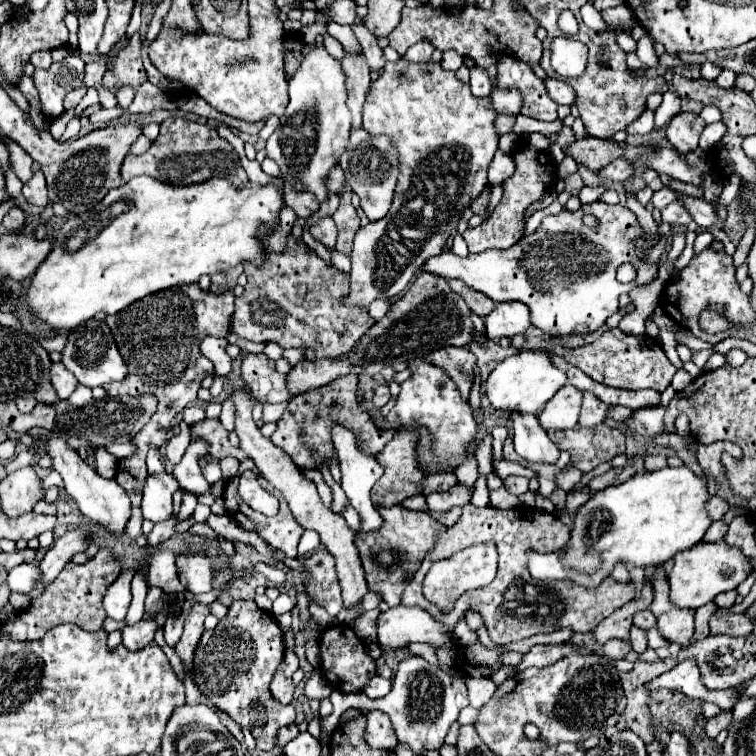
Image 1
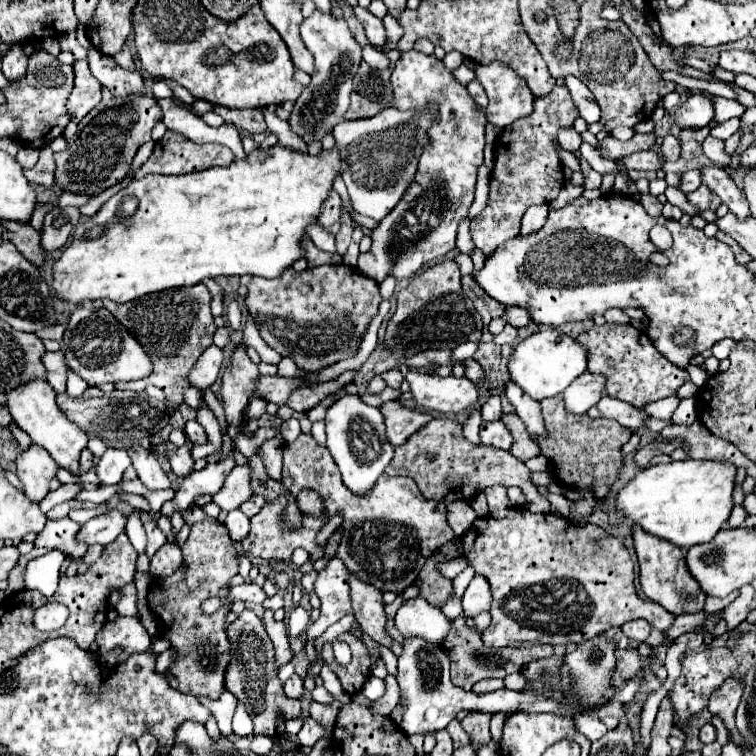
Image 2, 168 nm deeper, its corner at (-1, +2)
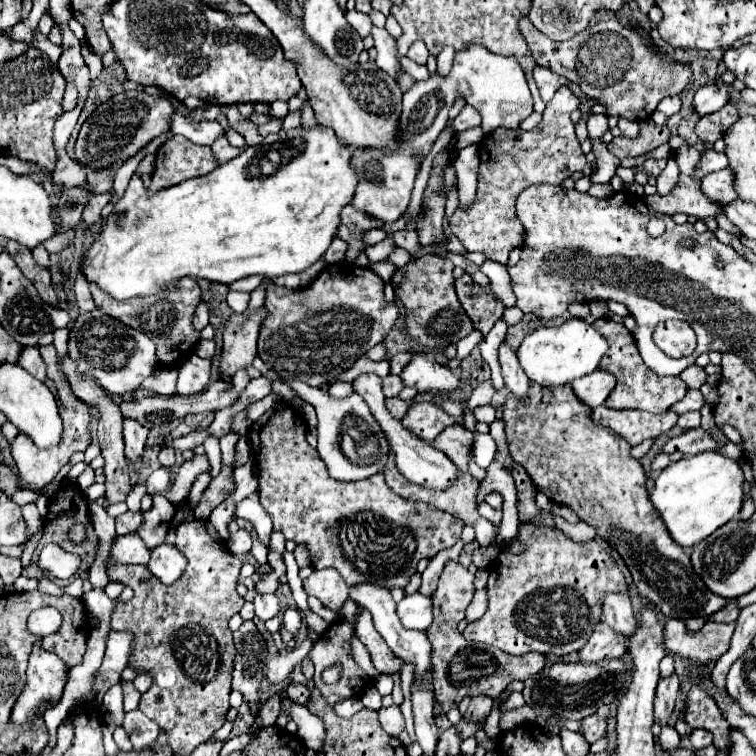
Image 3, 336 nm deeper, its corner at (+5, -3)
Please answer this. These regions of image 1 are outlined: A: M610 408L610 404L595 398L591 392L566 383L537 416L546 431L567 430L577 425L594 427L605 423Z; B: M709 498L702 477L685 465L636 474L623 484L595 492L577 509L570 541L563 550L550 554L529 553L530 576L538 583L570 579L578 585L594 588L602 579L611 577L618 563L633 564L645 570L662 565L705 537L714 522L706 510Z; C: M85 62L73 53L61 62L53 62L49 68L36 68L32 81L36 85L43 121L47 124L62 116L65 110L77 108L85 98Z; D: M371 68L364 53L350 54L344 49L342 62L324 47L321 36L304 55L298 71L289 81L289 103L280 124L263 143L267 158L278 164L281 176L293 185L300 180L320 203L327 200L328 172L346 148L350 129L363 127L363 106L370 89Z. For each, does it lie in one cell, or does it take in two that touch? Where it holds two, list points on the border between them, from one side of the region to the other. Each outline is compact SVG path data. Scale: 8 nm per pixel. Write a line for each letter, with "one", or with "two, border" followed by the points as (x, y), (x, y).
A: two, border (583, 391), (580, 408), (578, 424)
B: one
C: two, border (83, 85), (74, 87), (63, 98), (62, 104), (65, 109)
D: two, border (341, 62), (341, 68), (346, 75), (346, 104), (350, 113), (351, 128)

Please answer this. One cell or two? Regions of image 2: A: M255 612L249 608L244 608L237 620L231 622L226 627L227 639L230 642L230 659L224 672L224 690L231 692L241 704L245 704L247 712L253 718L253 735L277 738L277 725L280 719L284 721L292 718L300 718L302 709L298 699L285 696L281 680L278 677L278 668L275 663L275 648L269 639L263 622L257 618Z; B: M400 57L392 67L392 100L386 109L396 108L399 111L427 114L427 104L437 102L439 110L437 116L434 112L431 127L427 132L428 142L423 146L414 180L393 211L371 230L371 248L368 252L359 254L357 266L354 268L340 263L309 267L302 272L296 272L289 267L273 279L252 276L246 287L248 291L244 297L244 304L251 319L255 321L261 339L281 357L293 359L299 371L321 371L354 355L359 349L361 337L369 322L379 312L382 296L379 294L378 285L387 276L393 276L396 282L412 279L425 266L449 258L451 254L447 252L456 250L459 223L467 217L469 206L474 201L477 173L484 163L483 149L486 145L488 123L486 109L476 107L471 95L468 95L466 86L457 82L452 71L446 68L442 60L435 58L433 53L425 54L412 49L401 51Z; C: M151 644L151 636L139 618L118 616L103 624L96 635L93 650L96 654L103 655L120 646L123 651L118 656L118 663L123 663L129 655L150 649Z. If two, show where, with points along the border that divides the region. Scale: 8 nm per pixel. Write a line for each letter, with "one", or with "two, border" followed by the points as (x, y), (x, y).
A: one
B: two, border (356, 267), (365, 277), (368, 277), (377, 285)
C: one

